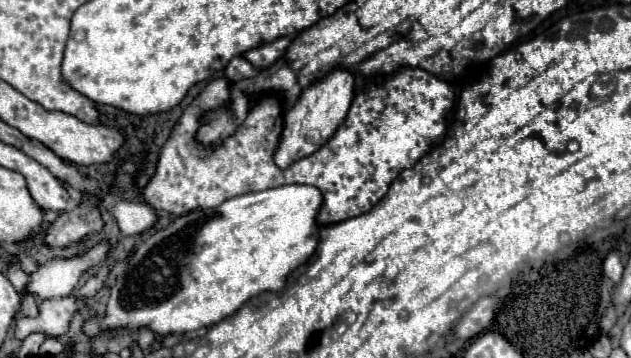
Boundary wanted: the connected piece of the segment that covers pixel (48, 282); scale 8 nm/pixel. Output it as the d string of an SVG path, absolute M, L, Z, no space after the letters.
M98 243L96 247L72 259L46 261L30 275L24 293L40 297L42 301L52 297L66 297L88 269L100 265L108 257L108 251L110 243Z

